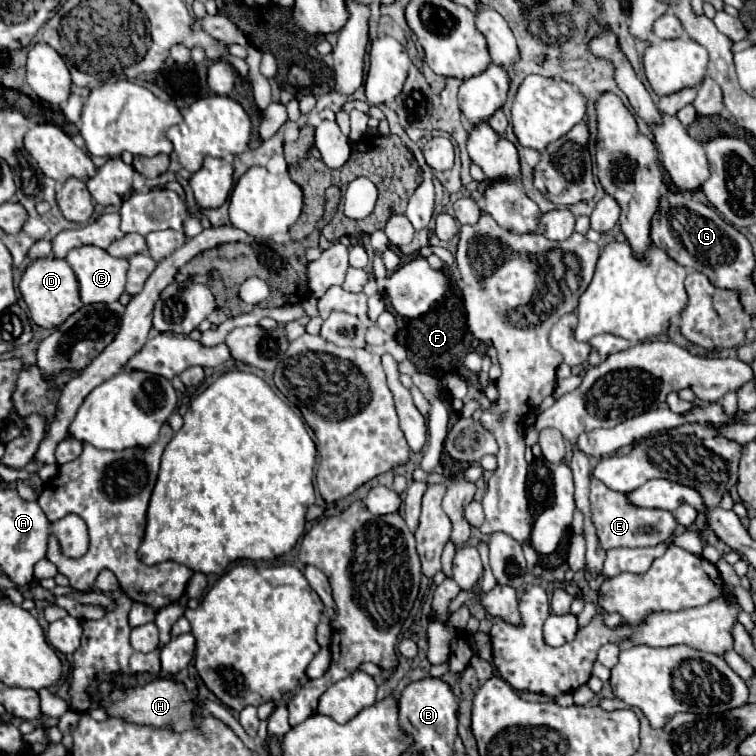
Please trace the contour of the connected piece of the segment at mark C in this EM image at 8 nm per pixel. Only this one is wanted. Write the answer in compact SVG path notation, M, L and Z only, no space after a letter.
M80 246L68 252L66 262L76 274L84 304L116 302L122 296L128 260L114 258L96 246Z

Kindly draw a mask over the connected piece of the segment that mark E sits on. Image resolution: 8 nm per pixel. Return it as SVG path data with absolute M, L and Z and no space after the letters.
M594 476L590 478L590 510L592 510L592 522L596 526L600 546L604 550L656 546L656 544L668 542L672 538L676 526L678 526L672 512L658 510L658 508L650 510L650 508L630 506L626 494L610 490L604 482L600 482Z

